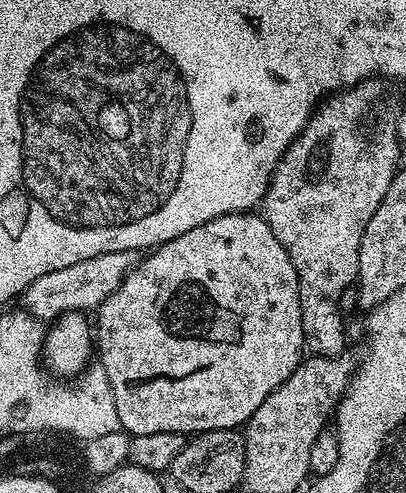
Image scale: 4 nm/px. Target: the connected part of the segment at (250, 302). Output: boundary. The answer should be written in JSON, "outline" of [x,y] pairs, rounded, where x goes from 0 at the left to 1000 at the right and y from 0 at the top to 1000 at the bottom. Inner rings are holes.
{"outline":[[[635,430],[554,434],[522,442],[414,487],[399,499],[377,501],[337,540],[310,554],[296,584],[286,584],[276,600],[246,615],[236,643],[236,726],[276,779],[276,803],[286,811],[286,844],[296,844],[296,866],[323,884],[365,876],[433,876],[475,884],[500,872],[586,872],[603,866],[631,828],[640,828],[640,819],[650,819],[650,811],[660,811],[660,803],[680,795],[680,787],[700,779],[709,763],[719,763],[749,724],[744,702],[749,710],[756,700],[729,544],[690,487],[670,479],[670,462],[660,462],[655,444]]]}

